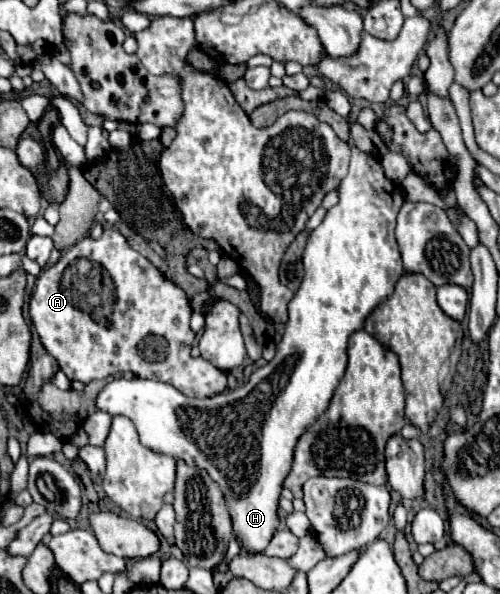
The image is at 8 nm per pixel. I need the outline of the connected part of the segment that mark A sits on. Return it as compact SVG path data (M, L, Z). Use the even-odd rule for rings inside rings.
M104 230L100 240L86 236L62 258L38 274L30 300L30 318L44 348L58 360L68 380L100 380L118 372L132 372L138 378L150 378L172 384L192 398L208 398L226 390L226 372L204 358L192 358L190 348L196 334L190 330L192 308L182 288L166 280L142 254L132 250L126 238L116 230Z

